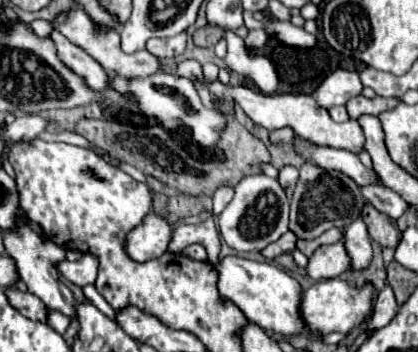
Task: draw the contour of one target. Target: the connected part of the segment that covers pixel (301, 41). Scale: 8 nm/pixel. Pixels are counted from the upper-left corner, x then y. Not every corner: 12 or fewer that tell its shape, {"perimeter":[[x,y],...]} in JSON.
{"perimeter":[[277,21],[275,31],[289,47],[313,47],[315,39],[289,21]]}

